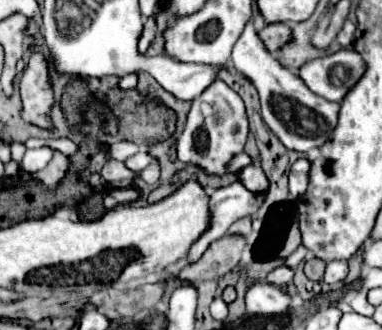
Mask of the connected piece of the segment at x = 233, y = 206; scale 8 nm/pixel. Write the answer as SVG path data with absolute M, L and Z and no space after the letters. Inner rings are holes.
M241 181L215 189L211 193L211 203L209 203L213 213L211 227L191 247L187 259L191 263L197 261L205 253L205 249L219 237L223 237L237 219L251 217L261 207L263 201L265 201L265 193L251 193Z

